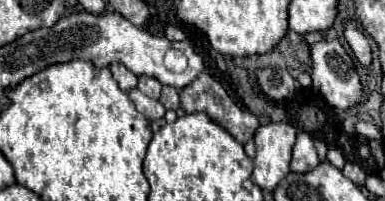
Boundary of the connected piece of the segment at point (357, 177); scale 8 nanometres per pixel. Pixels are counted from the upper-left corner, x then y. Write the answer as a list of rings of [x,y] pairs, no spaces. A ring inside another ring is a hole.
[[[345,163],[343,175],[347,179],[351,179],[353,183],[357,183],[357,185],[363,185],[363,181],[365,181],[365,171],[359,165],[355,165],[355,163]]]

